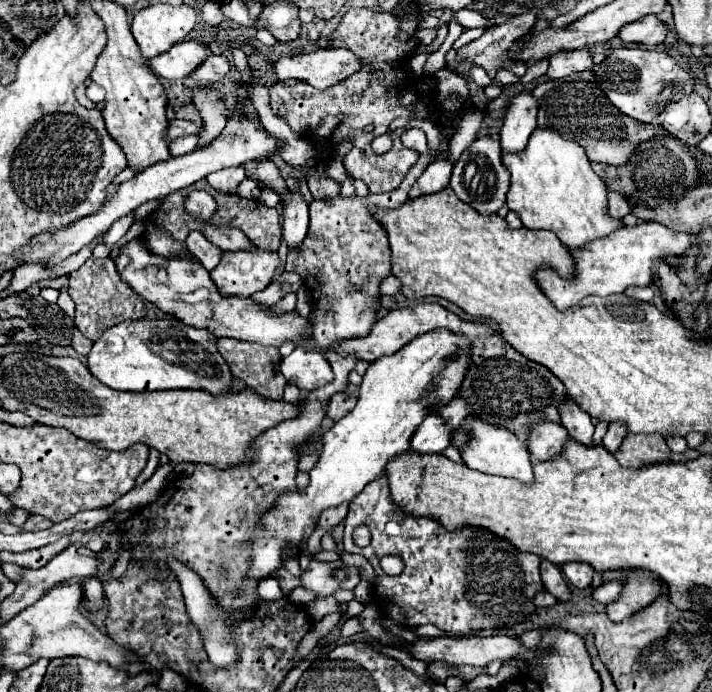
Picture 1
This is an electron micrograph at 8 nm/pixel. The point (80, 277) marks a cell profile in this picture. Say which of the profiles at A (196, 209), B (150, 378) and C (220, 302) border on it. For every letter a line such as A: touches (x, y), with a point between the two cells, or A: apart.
A: apart
B: touches (117, 324)
C: touches (122, 279)

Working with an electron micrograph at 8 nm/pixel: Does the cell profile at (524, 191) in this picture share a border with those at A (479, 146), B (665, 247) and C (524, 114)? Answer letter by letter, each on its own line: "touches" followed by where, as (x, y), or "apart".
A: touches (509, 176)
B: touches (598, 239)
C: touches (521, 150)

